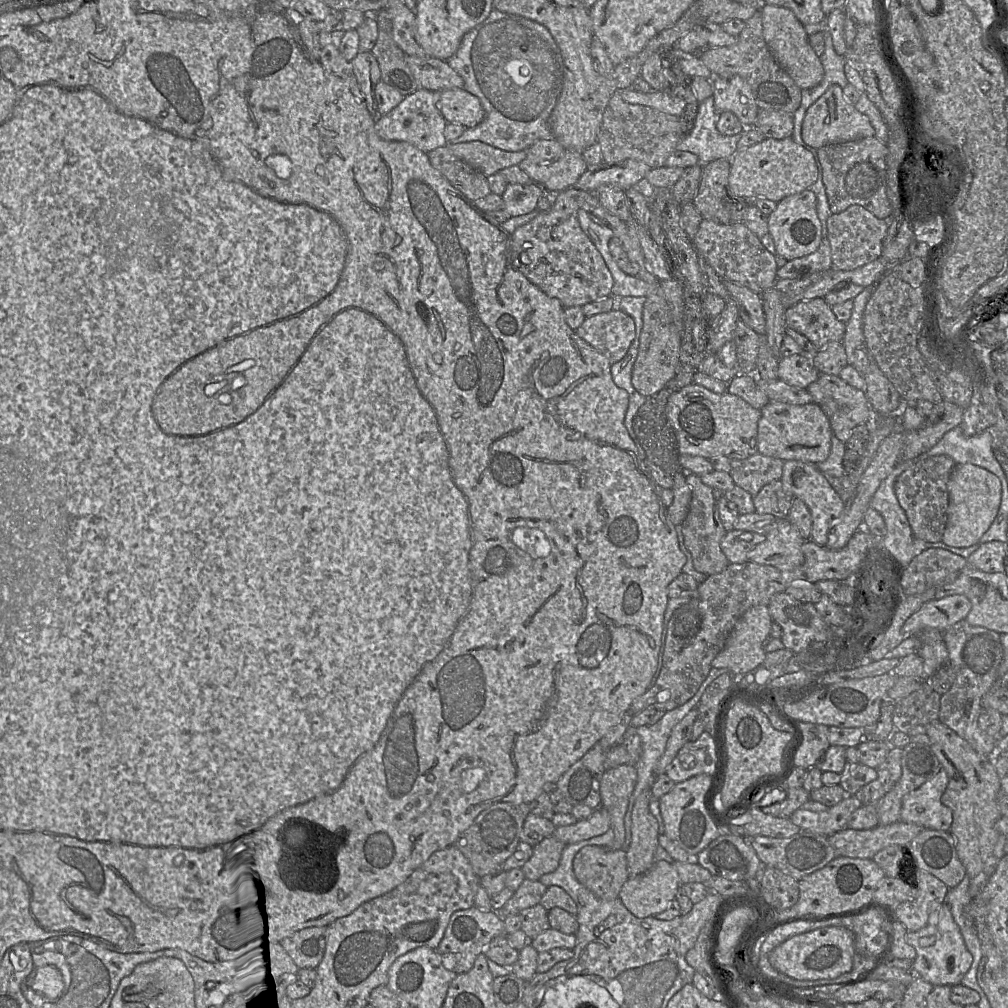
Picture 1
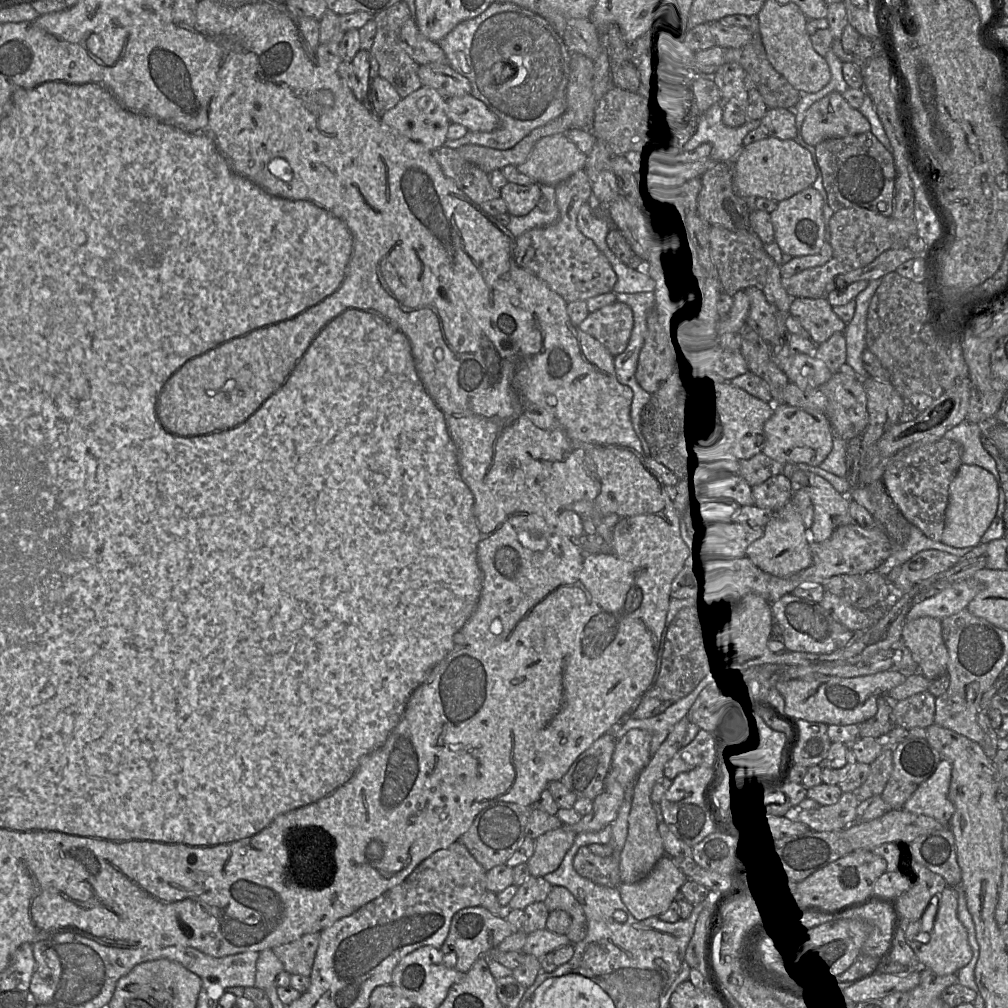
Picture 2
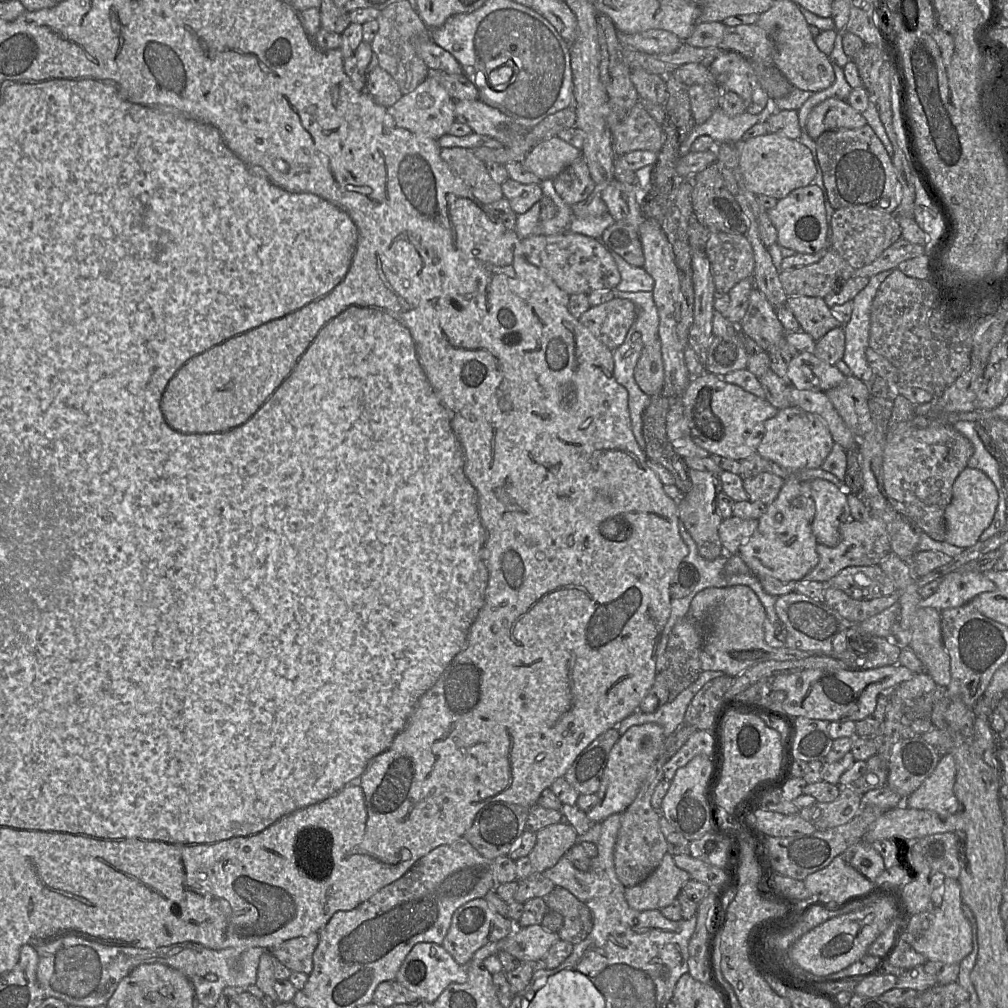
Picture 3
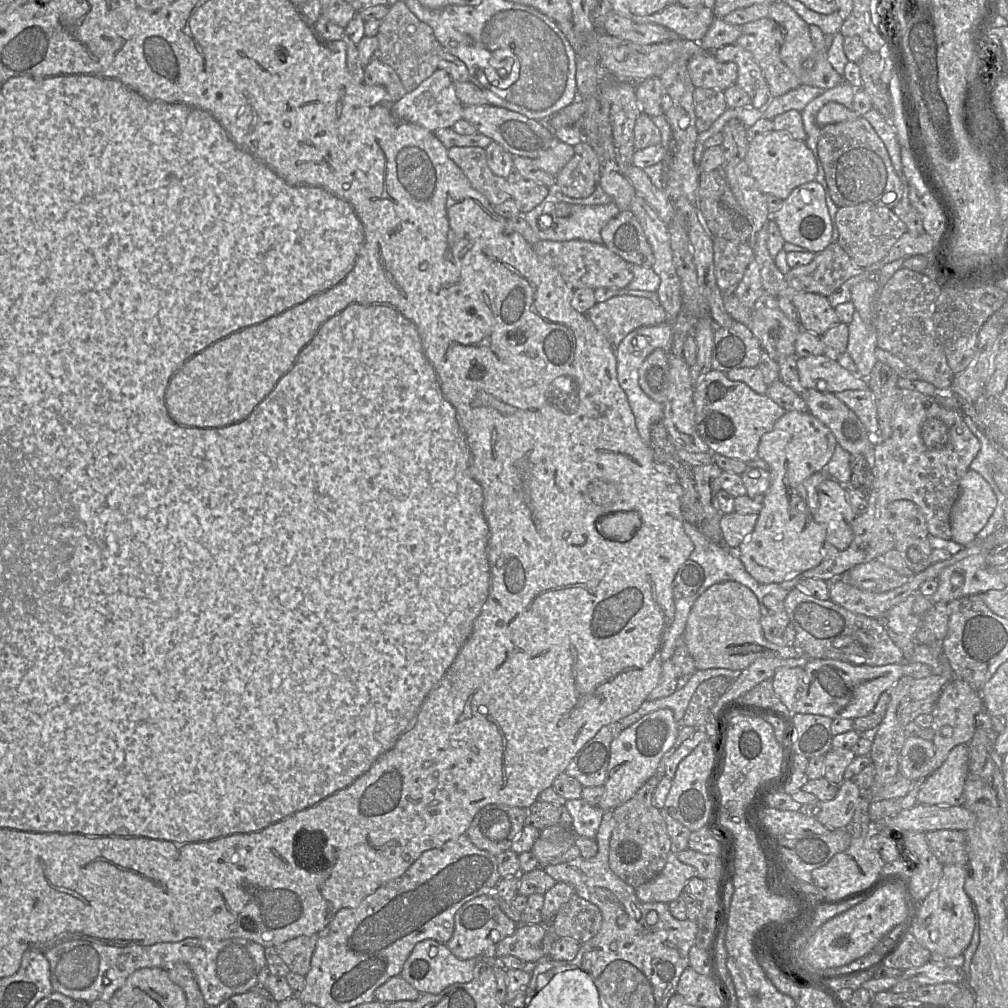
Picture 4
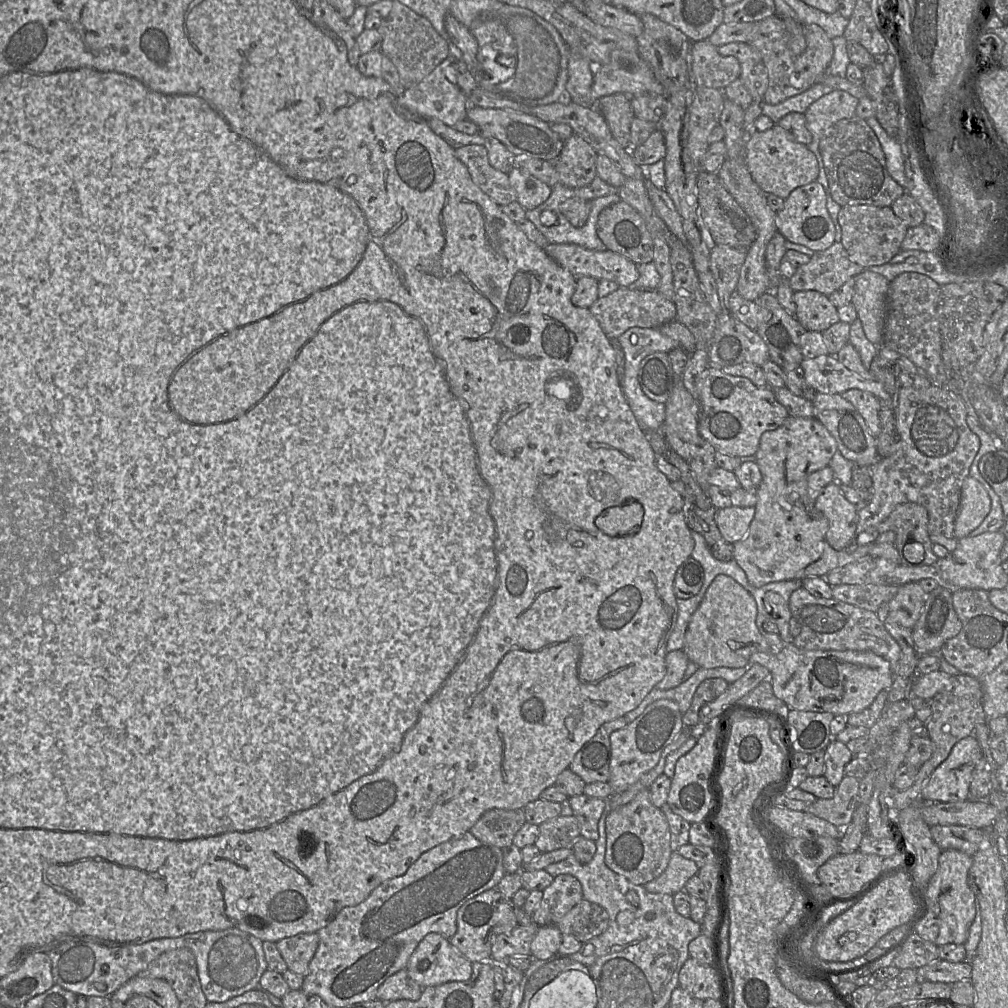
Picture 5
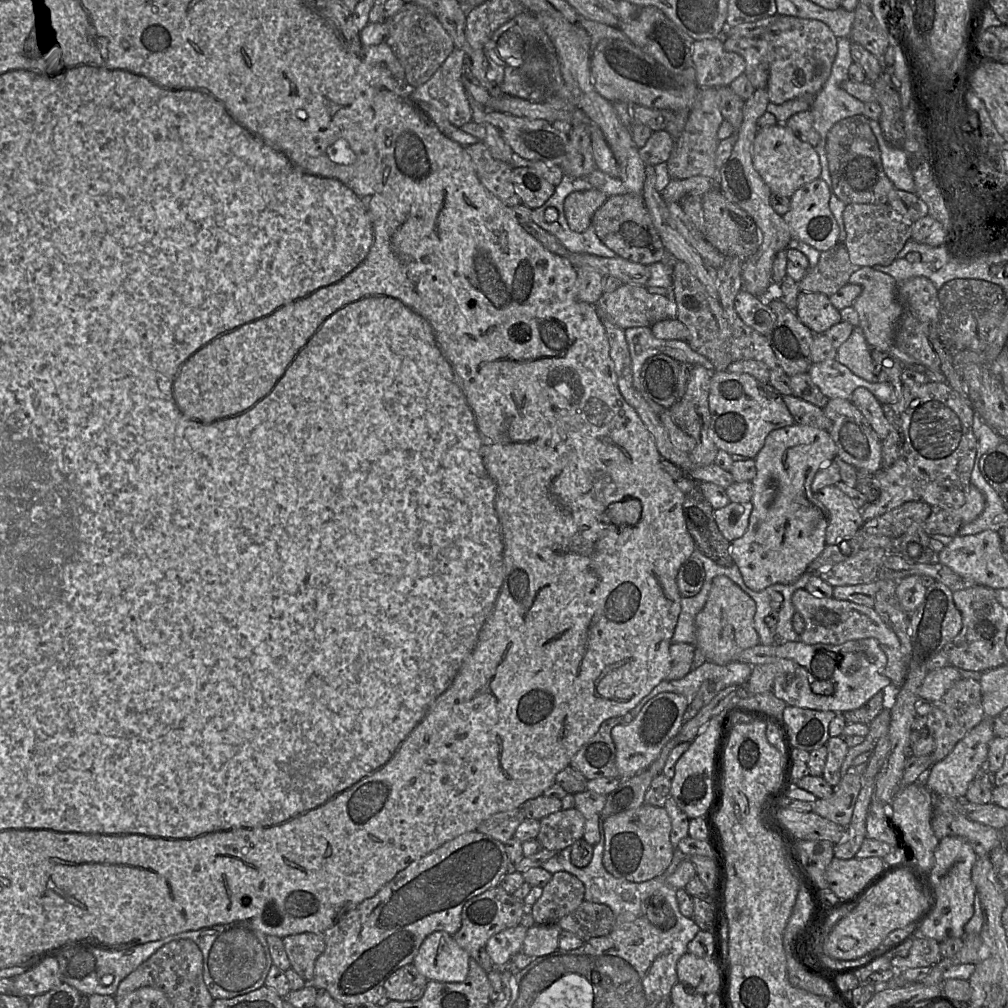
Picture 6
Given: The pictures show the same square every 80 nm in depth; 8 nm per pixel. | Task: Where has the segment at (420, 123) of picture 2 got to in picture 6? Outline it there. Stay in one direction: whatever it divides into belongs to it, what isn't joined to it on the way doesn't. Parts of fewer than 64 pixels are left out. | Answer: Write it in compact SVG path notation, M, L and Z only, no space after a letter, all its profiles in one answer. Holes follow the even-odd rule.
M455 47L427 82L408 93L411 100L430 104L459 128L472 120L469 97L461 81L463 59L464 52Z

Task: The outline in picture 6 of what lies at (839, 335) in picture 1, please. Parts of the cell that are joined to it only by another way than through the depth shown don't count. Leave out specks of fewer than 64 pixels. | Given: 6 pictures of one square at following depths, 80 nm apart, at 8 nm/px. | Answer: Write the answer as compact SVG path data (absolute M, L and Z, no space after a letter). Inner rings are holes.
M800 291L795 313L814 334L823 334L842 321L840 311L833 306L829 297L819 292Z

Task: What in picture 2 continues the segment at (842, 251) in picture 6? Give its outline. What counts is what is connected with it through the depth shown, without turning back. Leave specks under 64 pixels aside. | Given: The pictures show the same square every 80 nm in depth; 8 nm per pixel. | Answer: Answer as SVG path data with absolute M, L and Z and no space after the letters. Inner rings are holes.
M832 257L822 266L803 270L790 277L782 277L781 284L787 294L794 298L821 298L837 289L834 279L843 273L846 273L843 265Z

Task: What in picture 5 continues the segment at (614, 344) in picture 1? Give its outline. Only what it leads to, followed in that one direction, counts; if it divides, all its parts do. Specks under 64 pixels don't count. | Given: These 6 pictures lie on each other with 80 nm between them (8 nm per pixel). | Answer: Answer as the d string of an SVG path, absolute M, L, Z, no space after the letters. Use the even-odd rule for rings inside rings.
M619 287L607 296L599 297L588 308L598 321L609 339L616 341L626 330L632 327L659 328L661 325L676 320L676 305L655 289Z

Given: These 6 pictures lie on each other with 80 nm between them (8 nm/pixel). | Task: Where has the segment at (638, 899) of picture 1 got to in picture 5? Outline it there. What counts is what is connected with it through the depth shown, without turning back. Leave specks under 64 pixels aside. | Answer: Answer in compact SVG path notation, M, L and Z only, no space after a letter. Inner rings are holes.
M672 852L665 871L656 879L646 883L644 887L650 893L674 895L684 890L688 880L698 872L699 866L696 862L684 858L678 852Z

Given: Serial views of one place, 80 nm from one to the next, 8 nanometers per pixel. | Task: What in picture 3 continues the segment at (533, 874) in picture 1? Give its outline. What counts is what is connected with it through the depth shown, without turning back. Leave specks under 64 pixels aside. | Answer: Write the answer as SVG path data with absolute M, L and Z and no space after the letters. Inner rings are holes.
M566 821L546 826L536 832L536 844L528 858L534 873L543 873L555 866L577 842L578 834Z

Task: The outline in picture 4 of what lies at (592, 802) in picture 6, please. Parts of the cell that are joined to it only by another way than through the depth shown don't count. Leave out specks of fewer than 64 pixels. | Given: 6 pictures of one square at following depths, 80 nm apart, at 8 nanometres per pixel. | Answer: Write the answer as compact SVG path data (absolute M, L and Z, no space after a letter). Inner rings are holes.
M582 798L567 800L565 807L572 817L571 828L576 835L595 839L604 811Z

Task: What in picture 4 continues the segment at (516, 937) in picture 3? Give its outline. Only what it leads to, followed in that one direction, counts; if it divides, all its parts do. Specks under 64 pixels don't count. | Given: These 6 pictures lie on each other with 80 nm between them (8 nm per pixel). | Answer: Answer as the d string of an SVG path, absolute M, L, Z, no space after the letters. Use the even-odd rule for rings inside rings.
M545 924L518 925L514 934L505 937L493 948L493 955L500 959L514 956L525 963L542 961L545 957L543 939L548 934Z

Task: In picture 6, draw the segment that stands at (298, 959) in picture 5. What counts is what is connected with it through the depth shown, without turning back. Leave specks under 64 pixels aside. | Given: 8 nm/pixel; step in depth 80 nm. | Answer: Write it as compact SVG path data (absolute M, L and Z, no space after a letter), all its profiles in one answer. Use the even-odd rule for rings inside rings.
M302 932L282 939L291 968L309 983L314 976L315 962L326 948L323 933Z

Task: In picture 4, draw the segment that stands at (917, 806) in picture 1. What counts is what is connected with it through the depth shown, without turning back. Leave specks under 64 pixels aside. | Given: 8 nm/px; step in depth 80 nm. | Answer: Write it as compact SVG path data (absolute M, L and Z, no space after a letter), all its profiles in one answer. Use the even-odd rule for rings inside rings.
M967 744L955 746L943 764L923 781L917 803L925 805L964 805L964 784L969 774Z

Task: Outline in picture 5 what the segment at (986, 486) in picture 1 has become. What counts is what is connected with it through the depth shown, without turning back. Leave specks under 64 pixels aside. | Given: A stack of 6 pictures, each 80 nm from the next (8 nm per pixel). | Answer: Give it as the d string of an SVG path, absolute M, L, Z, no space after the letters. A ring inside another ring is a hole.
M967 476L961 487L954 538L970 535L986 518L991 509L991 499L984 486L975 478Z

